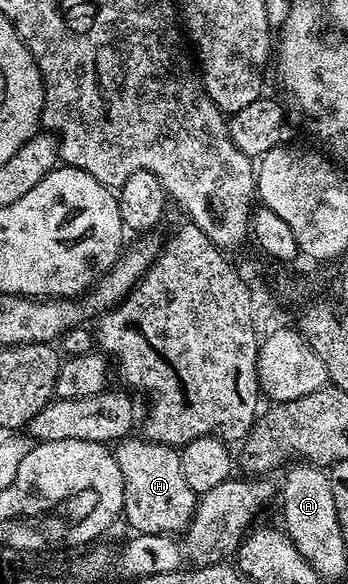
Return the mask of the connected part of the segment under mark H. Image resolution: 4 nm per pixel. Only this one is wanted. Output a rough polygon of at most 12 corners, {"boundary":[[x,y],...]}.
{"boundary":[[141,436],[112,452],[133,532],[181,534],[196,495],[179,450]]}

